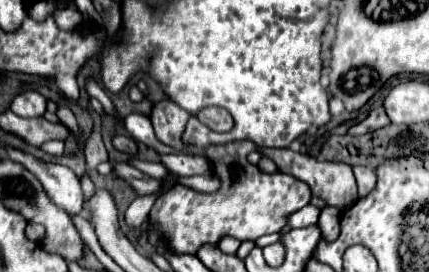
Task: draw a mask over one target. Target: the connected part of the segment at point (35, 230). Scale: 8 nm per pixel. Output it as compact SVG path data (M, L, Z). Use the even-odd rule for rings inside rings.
M28 223L25 229L25 235L33 242L40 242L45 237L45 229L40 224Z

